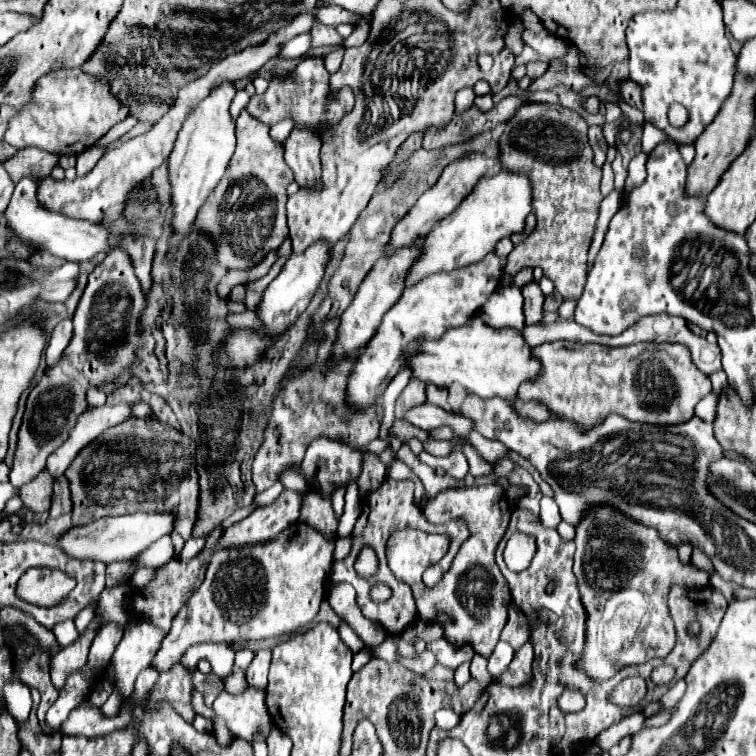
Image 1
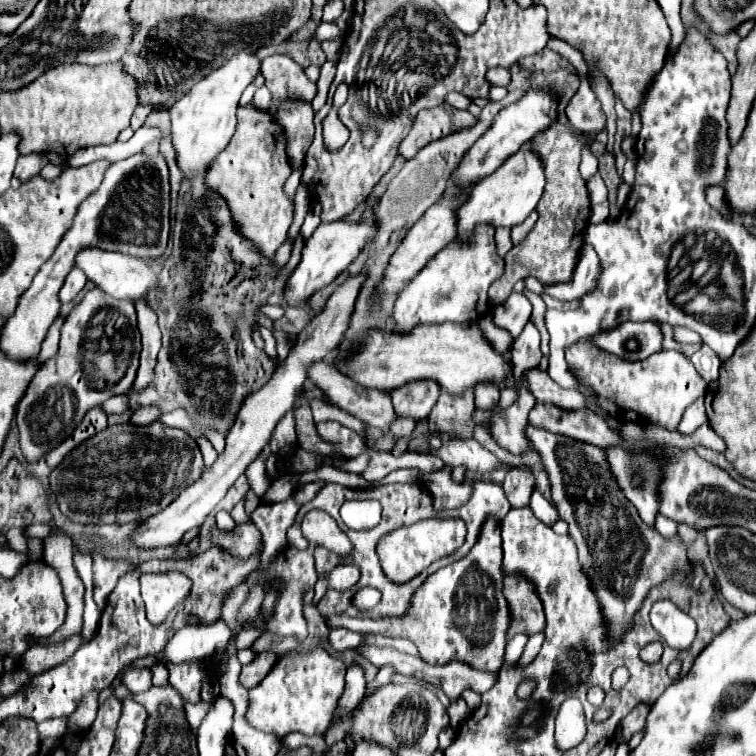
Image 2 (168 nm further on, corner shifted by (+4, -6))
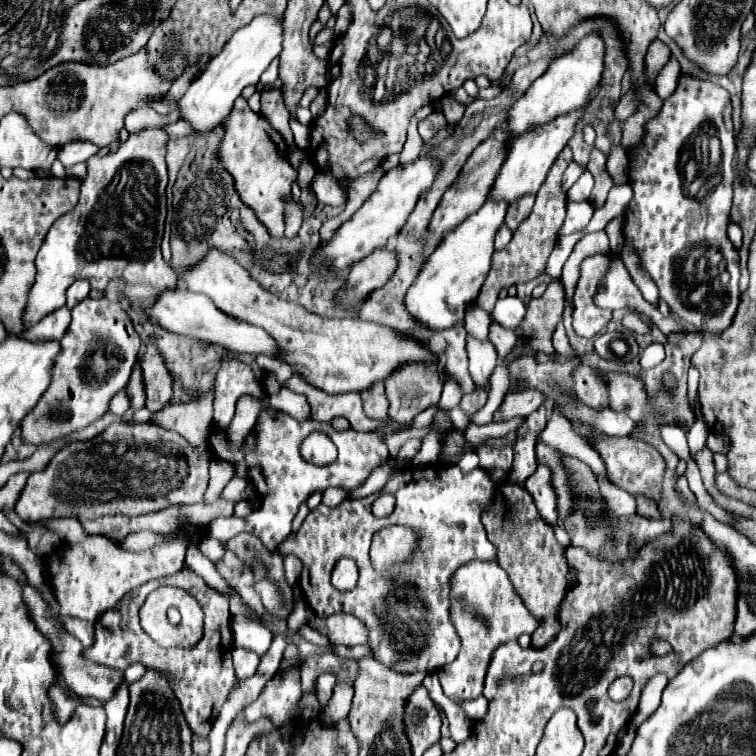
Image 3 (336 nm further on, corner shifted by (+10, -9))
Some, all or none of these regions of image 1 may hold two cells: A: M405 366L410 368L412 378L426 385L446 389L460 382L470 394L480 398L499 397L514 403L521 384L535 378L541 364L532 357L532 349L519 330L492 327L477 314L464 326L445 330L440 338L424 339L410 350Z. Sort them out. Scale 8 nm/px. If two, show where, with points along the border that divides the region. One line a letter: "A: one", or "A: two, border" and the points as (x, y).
A: one

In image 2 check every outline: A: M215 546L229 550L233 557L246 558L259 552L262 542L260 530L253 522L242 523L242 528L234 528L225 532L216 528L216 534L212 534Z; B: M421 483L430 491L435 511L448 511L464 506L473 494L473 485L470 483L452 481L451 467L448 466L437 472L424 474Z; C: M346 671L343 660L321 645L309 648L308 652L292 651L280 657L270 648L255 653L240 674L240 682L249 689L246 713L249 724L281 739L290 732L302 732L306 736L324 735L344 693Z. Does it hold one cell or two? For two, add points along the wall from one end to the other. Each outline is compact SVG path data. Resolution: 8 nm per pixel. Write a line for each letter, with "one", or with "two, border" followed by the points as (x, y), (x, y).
A: one
B: one
C: two, border (278, 656), (263, 678), (249, 689)

